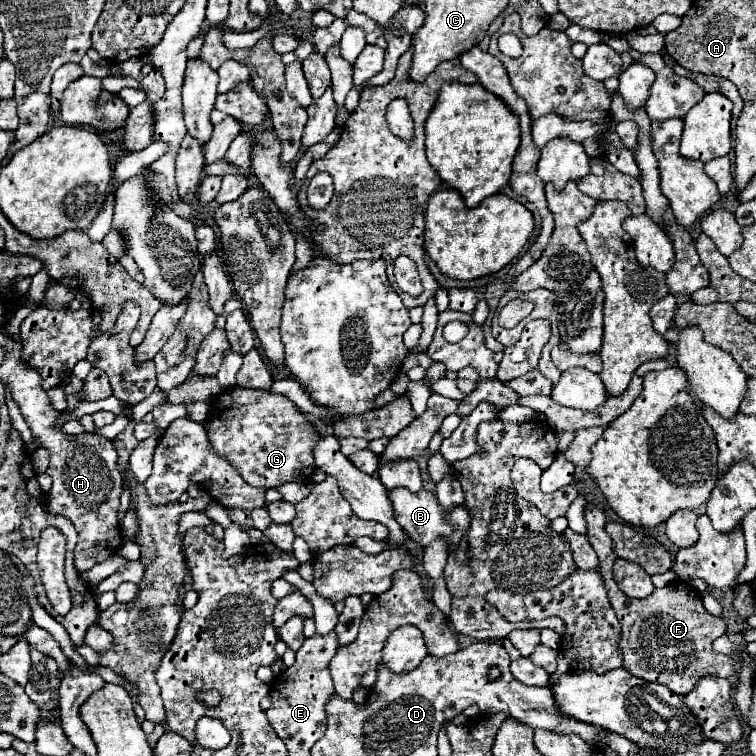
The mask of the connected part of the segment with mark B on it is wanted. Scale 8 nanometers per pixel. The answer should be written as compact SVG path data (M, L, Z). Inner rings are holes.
M394 488L394 490L388 490L388 496L390 496L390 502L394 504L394 516L396 516L398 524L400 524L400 528L406 532L406 536L410 536L422 548L426 548L432 540L444 536L444 538L448 538L452 542L452 550L456 550L462 536L466 534L466 530L470 526L470 514L468 514L468 510L464 506L454 508L448 514L448 520L446 520L444 512L442 512L442 506L438 504L436 496L426 492L426 490L412 494L408 488ZM454 526L458 530L454 530Z

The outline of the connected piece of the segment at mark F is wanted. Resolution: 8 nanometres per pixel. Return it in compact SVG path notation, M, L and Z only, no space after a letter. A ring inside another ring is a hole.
M586 504L584 520L588 528L588 542L600 560L600 574L604 578L610 604L622 622L620 650L624 652L624 668L636 678L664 684L678 696L686 696L706 674L728 678L734 672L736 660L712 650L712 626L716 626L716 618L700 612L704 610L704 604L698 590L688 582L674 580L662 590L654 590L650 596L646 596L646 600L630 600L614 582L612 564L616 554L612 552L612 540L604 530L604 510L594 504Z

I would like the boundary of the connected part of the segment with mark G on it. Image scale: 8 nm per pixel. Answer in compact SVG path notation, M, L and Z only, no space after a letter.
M238 386L226 388L218 394L216 402L212 398L204 428L214 452L226 458L250 486L268 490L286 482L312 482L312 450L318 438L304 412L300 412L286 396L276 392L244 390Z

